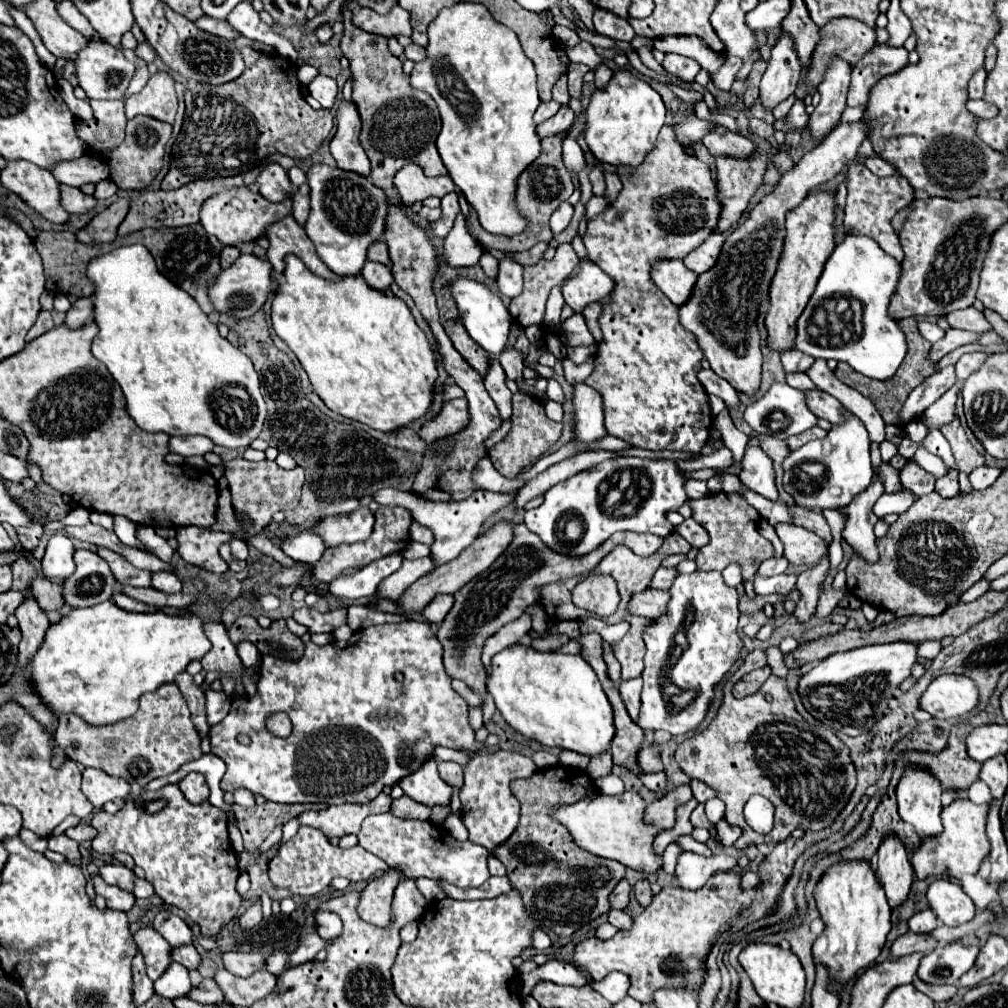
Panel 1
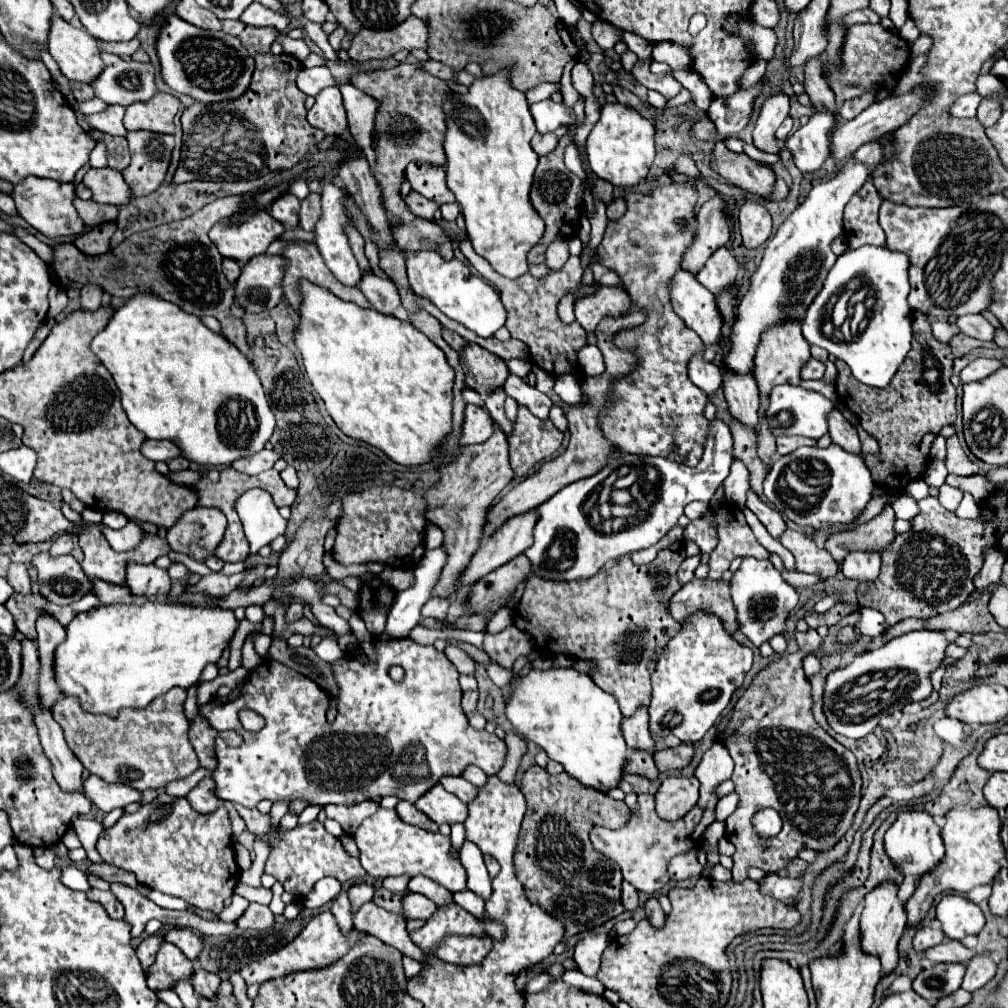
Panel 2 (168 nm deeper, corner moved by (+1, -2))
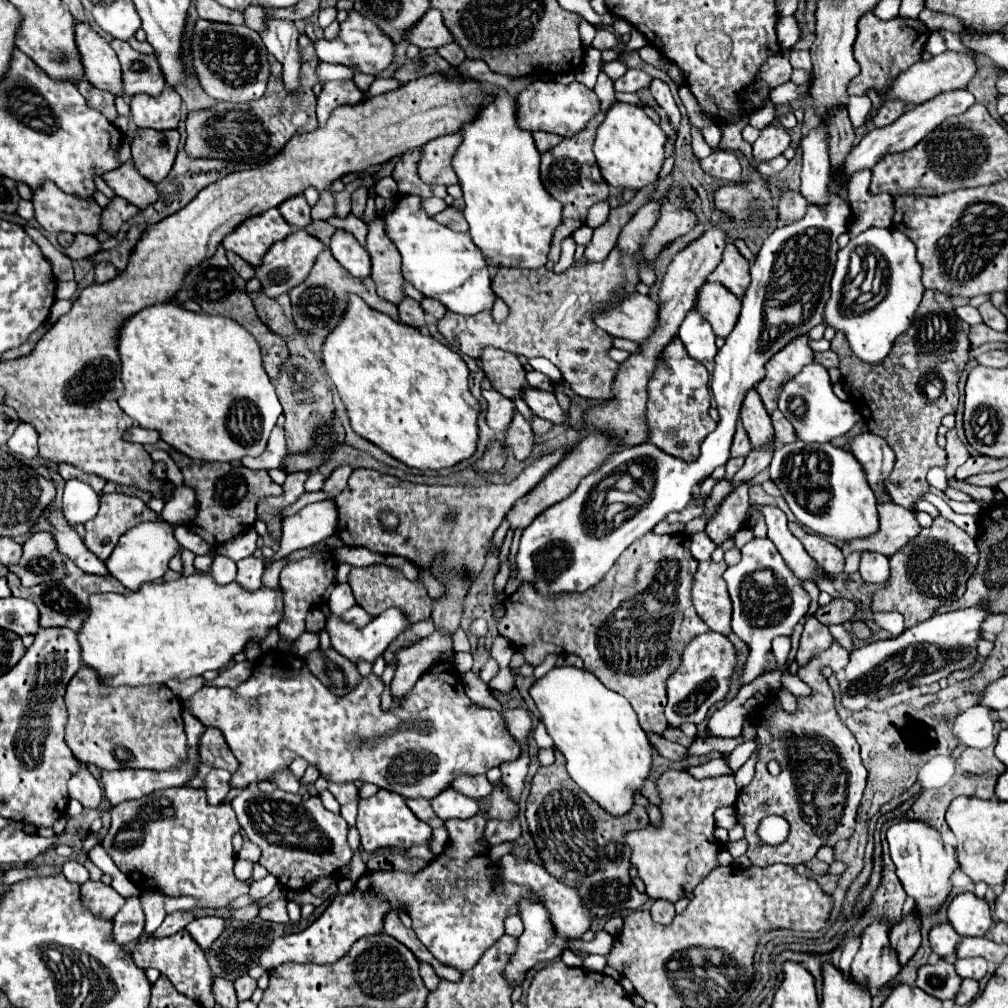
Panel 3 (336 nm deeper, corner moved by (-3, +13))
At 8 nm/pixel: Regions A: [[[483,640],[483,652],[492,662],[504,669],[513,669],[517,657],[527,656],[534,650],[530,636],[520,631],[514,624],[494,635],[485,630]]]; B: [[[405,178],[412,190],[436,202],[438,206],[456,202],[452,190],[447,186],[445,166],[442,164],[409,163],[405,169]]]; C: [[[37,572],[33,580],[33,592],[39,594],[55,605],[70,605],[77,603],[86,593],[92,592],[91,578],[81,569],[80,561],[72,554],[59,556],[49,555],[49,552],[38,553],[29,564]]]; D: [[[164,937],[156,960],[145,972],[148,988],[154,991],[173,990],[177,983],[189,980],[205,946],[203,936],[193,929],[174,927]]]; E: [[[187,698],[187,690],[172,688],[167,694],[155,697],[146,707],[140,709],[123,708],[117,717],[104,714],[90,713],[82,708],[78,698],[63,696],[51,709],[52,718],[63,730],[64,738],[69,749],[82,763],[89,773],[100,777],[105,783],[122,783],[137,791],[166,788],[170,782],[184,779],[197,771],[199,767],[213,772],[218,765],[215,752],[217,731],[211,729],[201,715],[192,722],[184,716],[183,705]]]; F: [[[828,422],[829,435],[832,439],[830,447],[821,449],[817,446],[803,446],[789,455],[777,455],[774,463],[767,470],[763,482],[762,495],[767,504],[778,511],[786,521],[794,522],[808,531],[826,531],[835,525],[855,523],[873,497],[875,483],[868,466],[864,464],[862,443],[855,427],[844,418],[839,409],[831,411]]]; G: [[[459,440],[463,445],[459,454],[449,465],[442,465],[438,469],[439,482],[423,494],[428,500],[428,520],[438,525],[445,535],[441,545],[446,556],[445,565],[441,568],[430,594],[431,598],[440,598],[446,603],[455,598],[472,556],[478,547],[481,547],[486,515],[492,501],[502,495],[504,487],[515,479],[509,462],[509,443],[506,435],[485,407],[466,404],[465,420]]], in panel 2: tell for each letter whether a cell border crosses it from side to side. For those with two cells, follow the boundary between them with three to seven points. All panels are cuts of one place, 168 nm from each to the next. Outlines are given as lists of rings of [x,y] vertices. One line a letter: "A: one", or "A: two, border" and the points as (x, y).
A: one
B: one
C: one
D: two, border (165, 942), (175, 944), (189, 959), (195, 962)
E: two, border (190, 722), (188, 739), (200, 766)
F: two, border (832, 444), (840, 446), (849, 453), (862, 456)
G: two, border (496, 425), (486, 440), (463, 446)

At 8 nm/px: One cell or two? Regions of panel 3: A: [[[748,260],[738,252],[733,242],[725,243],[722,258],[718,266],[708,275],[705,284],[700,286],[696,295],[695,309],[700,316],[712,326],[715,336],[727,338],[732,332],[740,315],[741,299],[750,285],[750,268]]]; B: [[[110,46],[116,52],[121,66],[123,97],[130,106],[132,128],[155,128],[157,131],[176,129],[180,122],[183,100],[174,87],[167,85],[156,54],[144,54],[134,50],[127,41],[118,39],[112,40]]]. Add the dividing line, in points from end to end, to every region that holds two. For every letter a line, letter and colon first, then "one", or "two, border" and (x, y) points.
A: two, border (707, 281), (721, 283), (740, 299)
B: two, border (167, 85), (157, 95), (139, 92), (128, 100)

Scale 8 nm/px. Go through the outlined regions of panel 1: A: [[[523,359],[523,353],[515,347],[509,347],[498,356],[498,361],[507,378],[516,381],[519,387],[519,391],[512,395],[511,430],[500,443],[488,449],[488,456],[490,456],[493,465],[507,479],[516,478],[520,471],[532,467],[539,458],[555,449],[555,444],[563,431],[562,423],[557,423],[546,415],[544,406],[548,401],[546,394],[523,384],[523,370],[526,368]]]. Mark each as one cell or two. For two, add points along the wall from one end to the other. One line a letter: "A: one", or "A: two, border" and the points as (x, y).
A: two, border (519, 390), (536, 397), (543, 404)

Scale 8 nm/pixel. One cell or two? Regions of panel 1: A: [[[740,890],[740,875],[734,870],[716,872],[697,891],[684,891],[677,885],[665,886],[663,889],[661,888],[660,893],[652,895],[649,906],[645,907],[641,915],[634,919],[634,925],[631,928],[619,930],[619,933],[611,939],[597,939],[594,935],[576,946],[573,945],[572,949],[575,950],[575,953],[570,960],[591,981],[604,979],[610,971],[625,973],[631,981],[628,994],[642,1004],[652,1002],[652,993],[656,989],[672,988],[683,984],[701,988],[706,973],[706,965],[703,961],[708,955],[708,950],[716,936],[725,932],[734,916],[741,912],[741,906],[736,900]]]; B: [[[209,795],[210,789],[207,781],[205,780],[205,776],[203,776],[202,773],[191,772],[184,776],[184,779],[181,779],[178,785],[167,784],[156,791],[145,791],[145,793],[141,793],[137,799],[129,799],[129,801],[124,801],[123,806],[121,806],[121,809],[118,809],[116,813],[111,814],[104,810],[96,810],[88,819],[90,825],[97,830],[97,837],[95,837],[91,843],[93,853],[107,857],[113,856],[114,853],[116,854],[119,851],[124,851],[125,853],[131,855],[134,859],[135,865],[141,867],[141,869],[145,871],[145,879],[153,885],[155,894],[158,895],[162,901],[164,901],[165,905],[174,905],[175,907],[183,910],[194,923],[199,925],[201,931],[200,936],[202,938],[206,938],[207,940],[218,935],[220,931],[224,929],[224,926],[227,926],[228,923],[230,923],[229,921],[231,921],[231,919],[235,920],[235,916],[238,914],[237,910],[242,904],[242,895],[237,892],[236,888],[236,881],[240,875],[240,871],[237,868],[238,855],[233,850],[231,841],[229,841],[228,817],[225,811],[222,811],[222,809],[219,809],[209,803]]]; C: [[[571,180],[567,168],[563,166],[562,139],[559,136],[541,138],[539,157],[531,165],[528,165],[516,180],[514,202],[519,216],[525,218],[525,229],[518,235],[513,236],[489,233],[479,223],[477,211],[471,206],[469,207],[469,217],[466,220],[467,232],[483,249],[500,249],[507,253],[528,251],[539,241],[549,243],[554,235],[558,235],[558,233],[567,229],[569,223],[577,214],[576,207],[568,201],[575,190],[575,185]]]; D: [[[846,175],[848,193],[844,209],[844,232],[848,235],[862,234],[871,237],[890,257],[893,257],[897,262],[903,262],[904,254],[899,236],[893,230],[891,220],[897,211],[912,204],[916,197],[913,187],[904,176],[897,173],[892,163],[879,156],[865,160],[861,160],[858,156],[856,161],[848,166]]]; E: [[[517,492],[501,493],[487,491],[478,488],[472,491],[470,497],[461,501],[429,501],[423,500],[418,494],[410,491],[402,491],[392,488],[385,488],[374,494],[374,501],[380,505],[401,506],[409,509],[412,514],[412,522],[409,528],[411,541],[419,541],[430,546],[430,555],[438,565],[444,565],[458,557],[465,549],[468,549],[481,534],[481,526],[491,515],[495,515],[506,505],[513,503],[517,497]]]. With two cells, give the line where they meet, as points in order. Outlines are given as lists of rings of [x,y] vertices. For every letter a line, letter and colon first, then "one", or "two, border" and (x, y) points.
A: one
B: two, border (178, 785), (182, 794), (190, 802), (207, 801)
C: two, border (567, 200), (565, 199), (550, 214), (548, 219), (548, 226), (553, 236)
D: two, border (856, 161), (861, 162), (873, 173), (881, 177), (897, 173)
E: two, border (412, 520), (418, 521), (430, 530), (433, 535), (433, 542), (430, 546)

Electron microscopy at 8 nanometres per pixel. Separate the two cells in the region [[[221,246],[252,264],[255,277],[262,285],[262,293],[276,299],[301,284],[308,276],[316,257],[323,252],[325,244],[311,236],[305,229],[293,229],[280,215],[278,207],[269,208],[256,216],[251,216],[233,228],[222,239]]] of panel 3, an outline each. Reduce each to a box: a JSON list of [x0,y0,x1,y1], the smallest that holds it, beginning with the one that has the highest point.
[[221,207,293,267],[254,229,325,299]]

